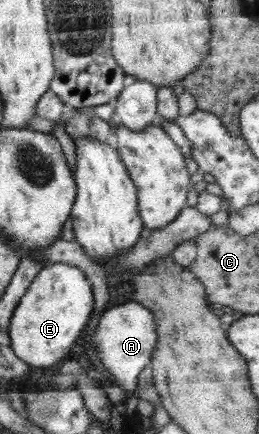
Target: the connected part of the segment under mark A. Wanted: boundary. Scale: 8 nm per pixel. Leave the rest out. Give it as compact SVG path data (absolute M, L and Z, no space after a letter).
M128 302L120 306L114 305L105 309L94 330L90 346L98 352L98 358L106 370L115 376L116 384L125 391L134 392L136 388L139 388L140 374L151 364L152 351L156 346L154 330L156 328L154 328L152 314L136 302Z

